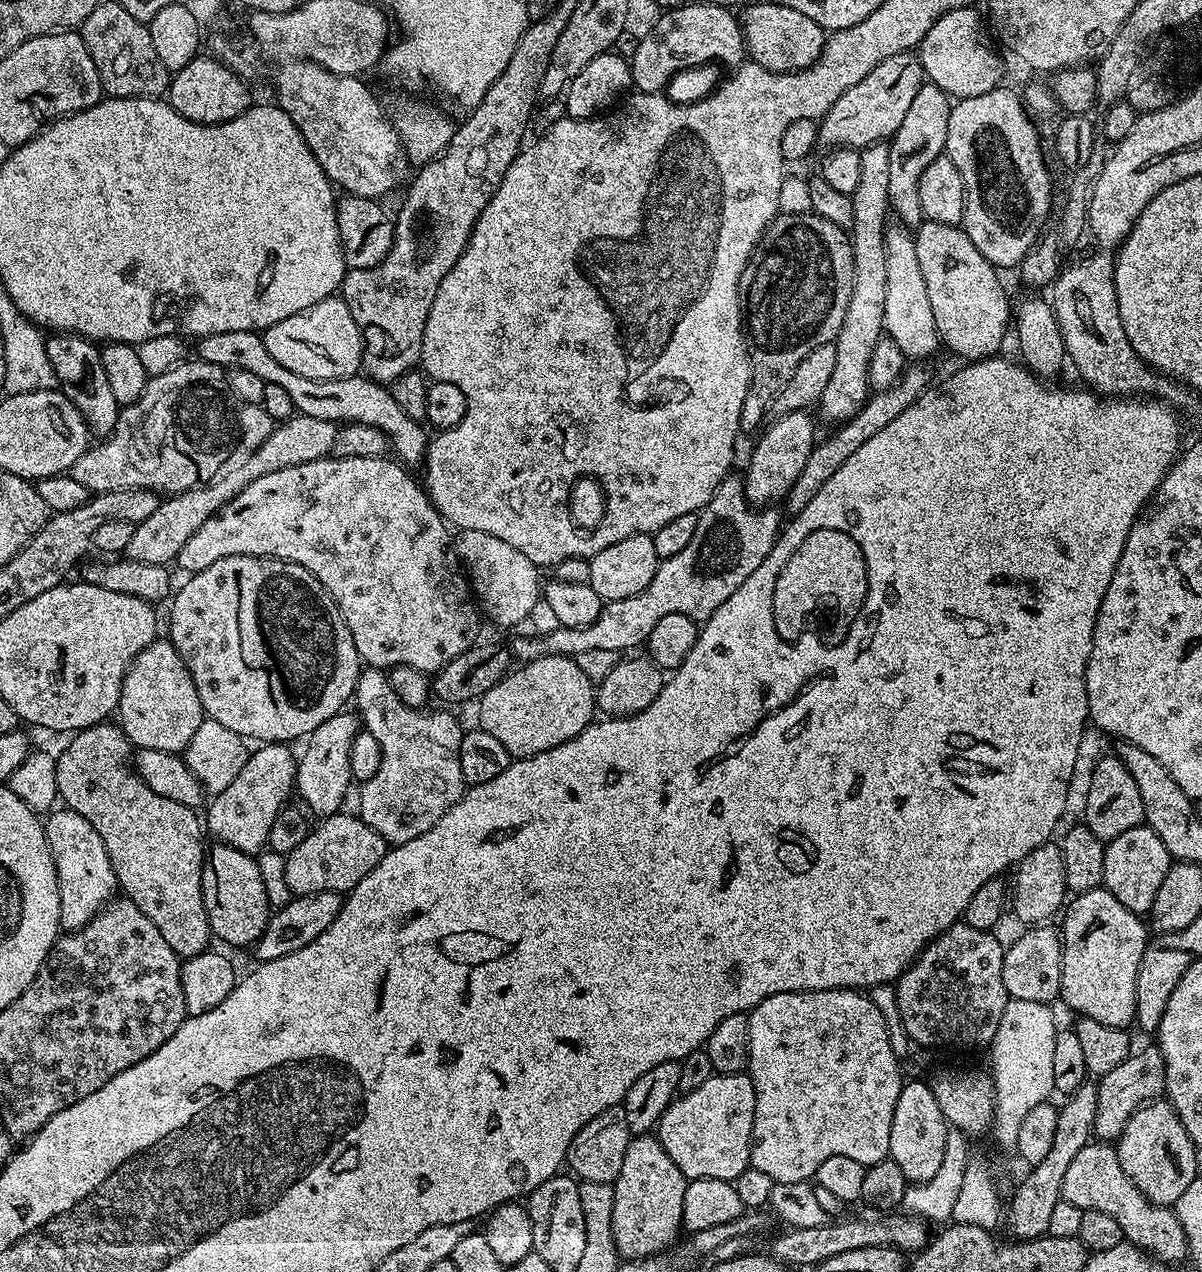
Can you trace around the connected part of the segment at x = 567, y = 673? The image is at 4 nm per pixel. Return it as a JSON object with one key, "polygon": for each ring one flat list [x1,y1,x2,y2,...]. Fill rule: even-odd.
{"polygon":[[540,656,536,660,527,661,520,666,520,669,518,668,503,676,498,682,498,686,490,686,490,690,486,690,486,694,481,696,478,701,479,727,483,728,486,734,498,738,498,742,502,742,502,746,506,746,506,750,512,757,533,756,542,754,554,746,562,746,566,742,570,742,570,738,582,734,582,730,586,730,588,725,593,723,598,712,594,681,586,678,586,674,582,674,582,670,578,670,573,657]]}

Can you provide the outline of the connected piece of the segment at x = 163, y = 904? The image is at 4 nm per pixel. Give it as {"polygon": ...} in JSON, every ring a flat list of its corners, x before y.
{"polygon":[[105,722,83,728,69,740,72,741,56,760,56,788,64,799,61,801,82,814,82,818,98,830,98,838,102,838,102,846,106,846,110,866,114,866,119,891,132,900,134,906,154,922,154,926,158,926,158,934,170,942,170,950,174,950,177,956,187,958,209,951,211,944,208,943,213,943,214,937,202,894,206,832,201,817,200,820,196,817,197,809,182,806,182,802,174,802,174,798,162,798,162,794,154,794,154,790,146,786,135,767,129,766,134,746,125,738,119,723]]}

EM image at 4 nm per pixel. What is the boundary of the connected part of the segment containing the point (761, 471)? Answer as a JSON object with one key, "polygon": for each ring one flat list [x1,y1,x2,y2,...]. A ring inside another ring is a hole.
{"polygon":[[808,410,785,412,759,433,760,441,753,446,752,457,748,460,748,473,743,473,742,476,744,493,753,506,768,506,776,502,772,500,783,501,799,474,805,469,806,460,810,457,812,448,818,443,812,414]]}

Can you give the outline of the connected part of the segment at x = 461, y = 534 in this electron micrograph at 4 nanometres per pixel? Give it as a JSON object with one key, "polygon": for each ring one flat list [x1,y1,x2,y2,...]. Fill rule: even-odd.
{"polygon":[[483,530,457,531,454,547,483,615,500,628,524,624,534,604,542,599,542,572,537,564,514,550,514,546,502,542,502,538,494,538,494,534,485,534]]}

